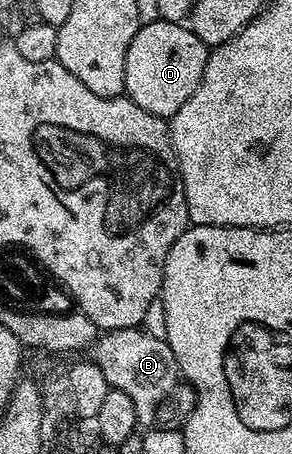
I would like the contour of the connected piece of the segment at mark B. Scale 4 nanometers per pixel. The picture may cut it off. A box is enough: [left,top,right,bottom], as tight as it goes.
[90,328,182,427]

